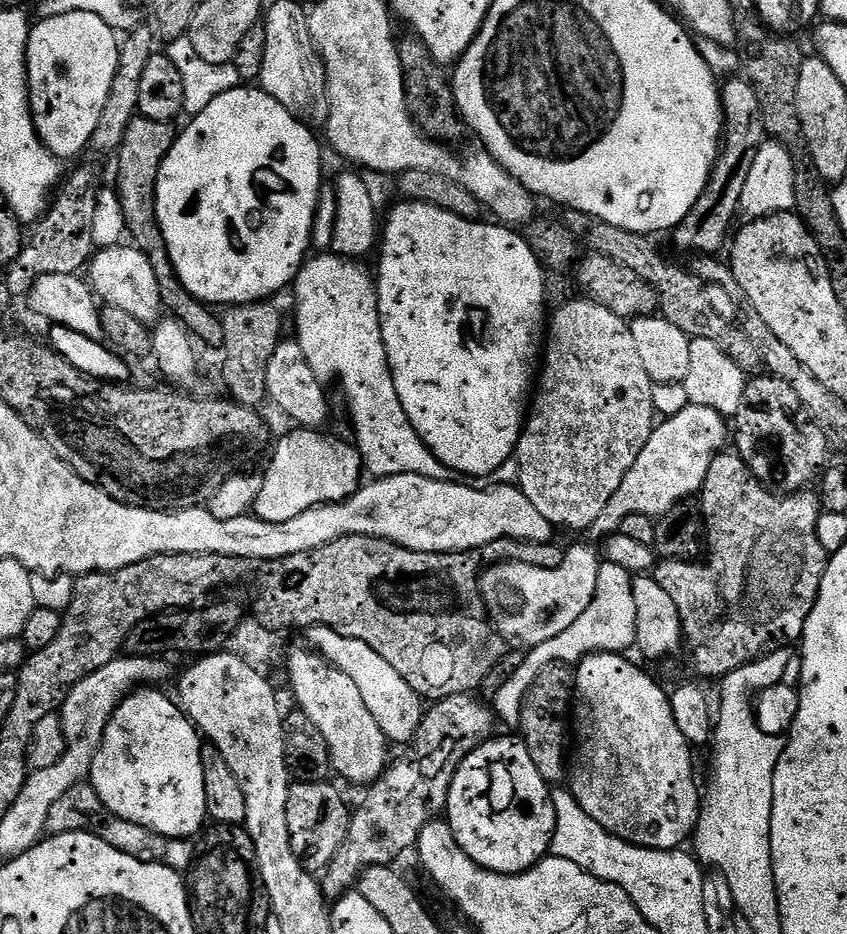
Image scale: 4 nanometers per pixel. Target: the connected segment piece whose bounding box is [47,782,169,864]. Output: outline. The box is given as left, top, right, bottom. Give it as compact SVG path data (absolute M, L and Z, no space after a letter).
M88 782L75 784L73 788L66 790L66 794L62 794L62 798L58 798L58 802L54 802L53 808L50 809L47 831L52 834L89 832L102 838L106 846L114 846L114 850L122 850L122 854L130 854L130 858L138 858L143 864L161 863L169 842L168 837L146 830L146 826L138 826L134 822L118 818L104 805L102 798L98 798L98 794Z

